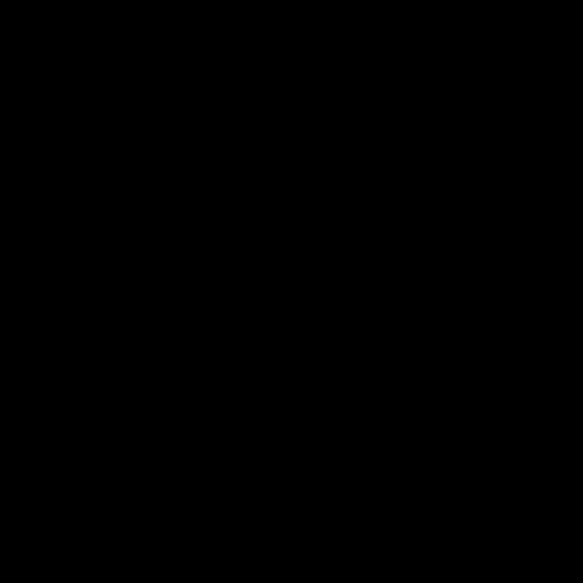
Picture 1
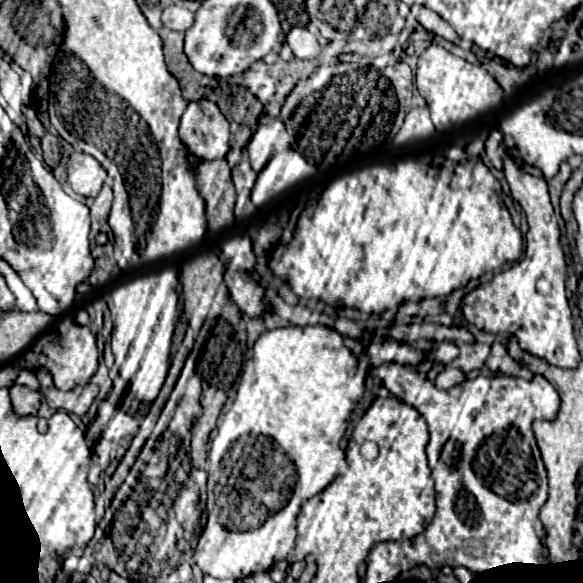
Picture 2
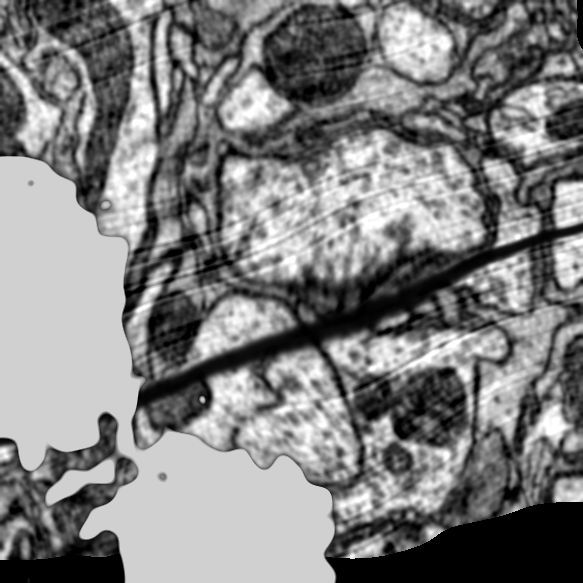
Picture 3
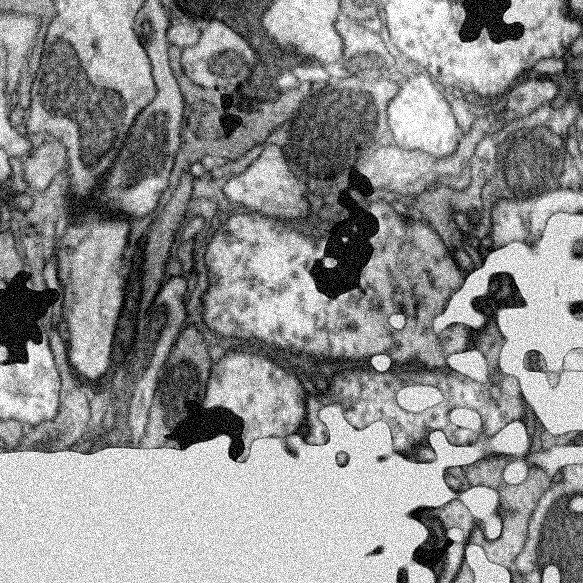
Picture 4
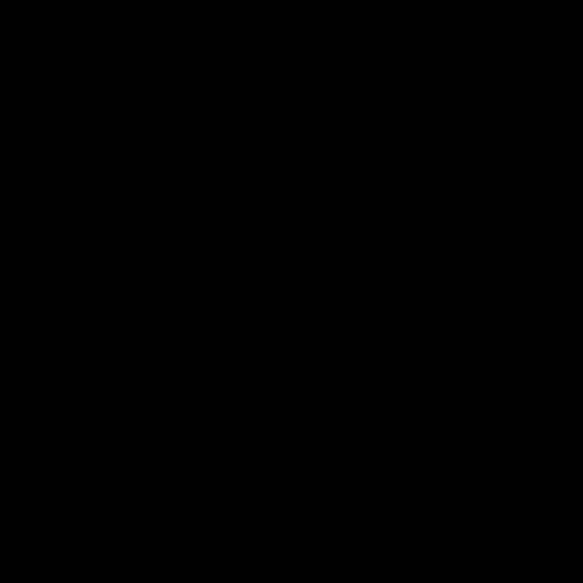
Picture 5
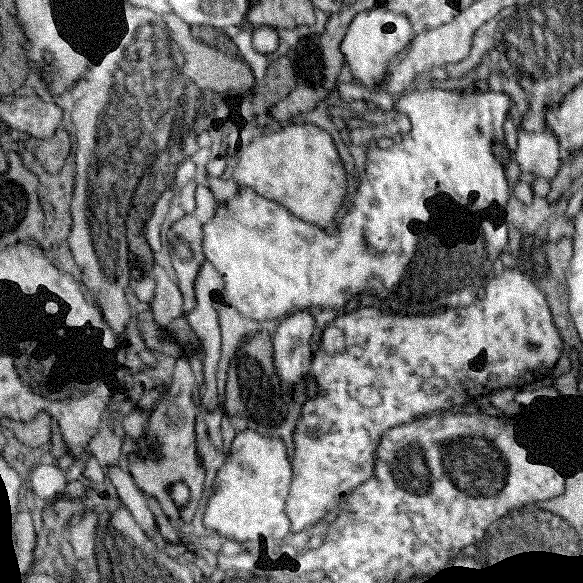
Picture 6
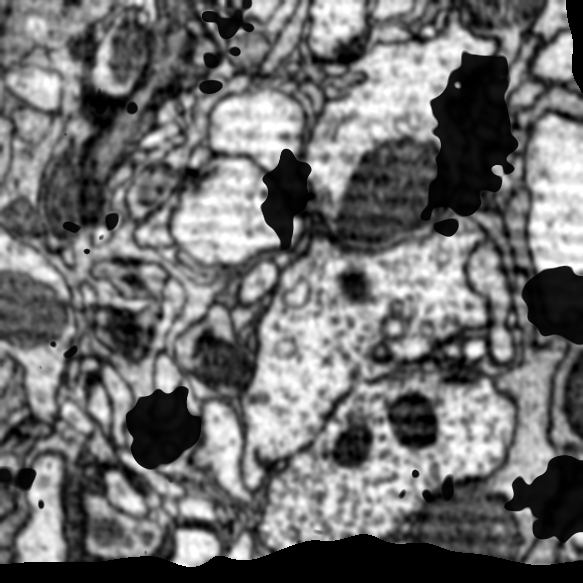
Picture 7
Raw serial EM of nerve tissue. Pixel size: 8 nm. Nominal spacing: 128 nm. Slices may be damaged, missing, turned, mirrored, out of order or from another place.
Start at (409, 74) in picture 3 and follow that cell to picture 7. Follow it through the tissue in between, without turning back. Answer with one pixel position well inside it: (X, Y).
(338, 11)

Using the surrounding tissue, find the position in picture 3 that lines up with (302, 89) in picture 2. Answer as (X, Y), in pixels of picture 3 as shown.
(277, 16)

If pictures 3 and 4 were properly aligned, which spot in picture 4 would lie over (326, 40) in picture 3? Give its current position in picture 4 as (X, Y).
(344, 121)

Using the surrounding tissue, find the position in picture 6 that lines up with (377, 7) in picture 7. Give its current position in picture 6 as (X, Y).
(407, 49)

